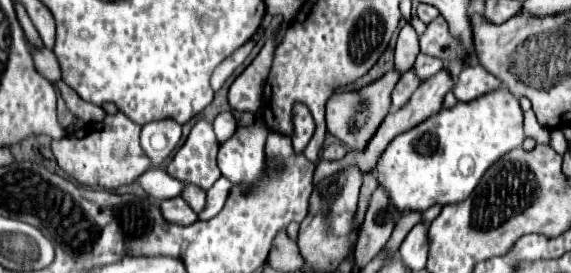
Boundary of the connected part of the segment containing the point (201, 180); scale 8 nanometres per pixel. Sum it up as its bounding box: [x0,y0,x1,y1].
[166,121,220,191]

